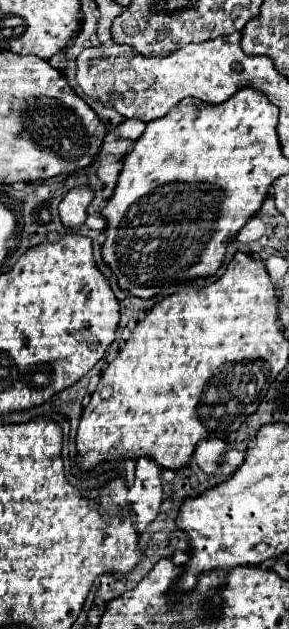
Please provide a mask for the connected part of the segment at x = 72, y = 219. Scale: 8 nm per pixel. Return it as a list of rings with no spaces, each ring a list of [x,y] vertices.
[[[75,186],[67,192],[67,196],[59,204],[59,216],[61,222],[67,228],[77,228],[87,218],[87,206],[91,204],[95,192],[89,186]]]

